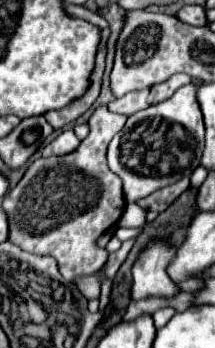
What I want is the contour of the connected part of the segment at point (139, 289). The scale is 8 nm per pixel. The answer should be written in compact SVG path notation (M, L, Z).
M161 241L149 243L149 245L143 249L132 267L132 301L141 301L141 299L147 299L147 297L175 297L175 295L181 291L181 289L169 279L169 275L165 273L165 267L167 267L167 263L171 261L173 253L175 253L175 249L169 249L169 247L167 247L165 243L161 243Z

